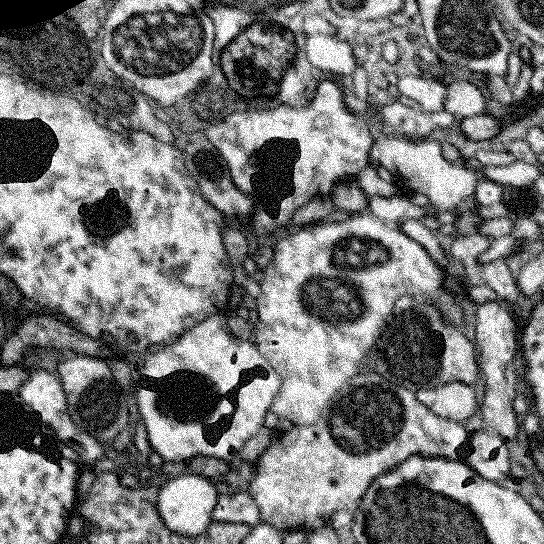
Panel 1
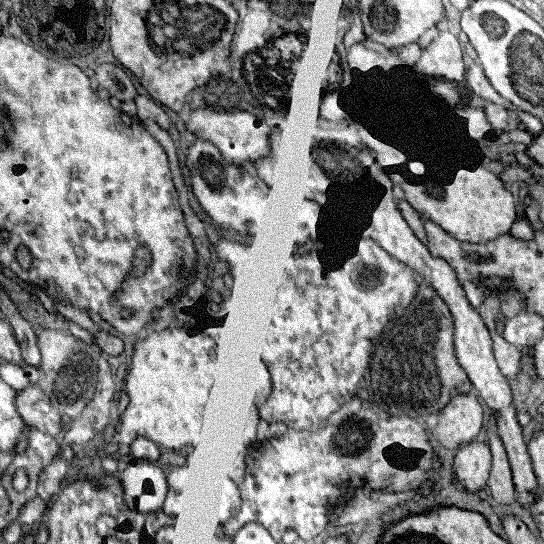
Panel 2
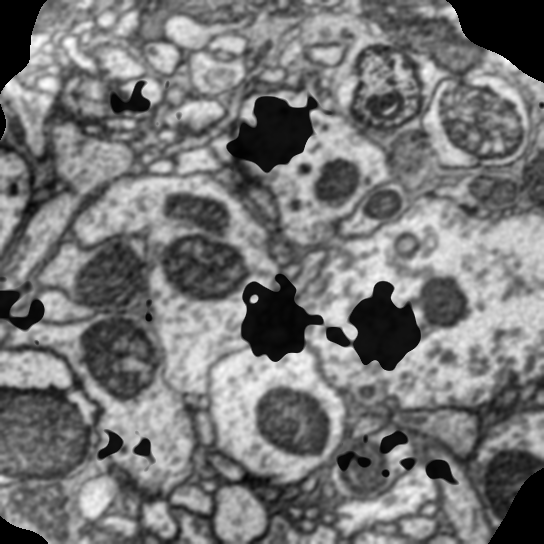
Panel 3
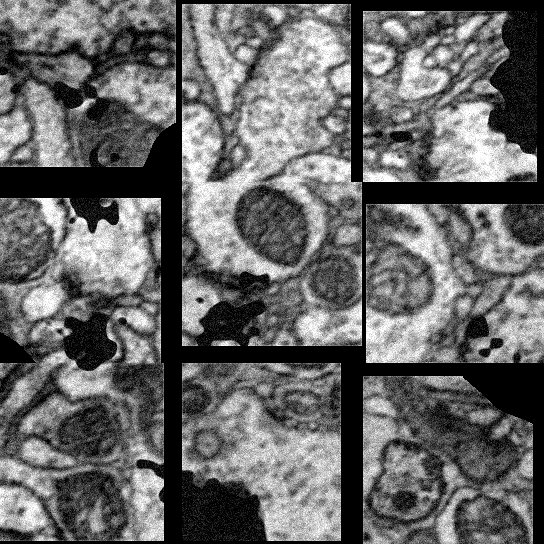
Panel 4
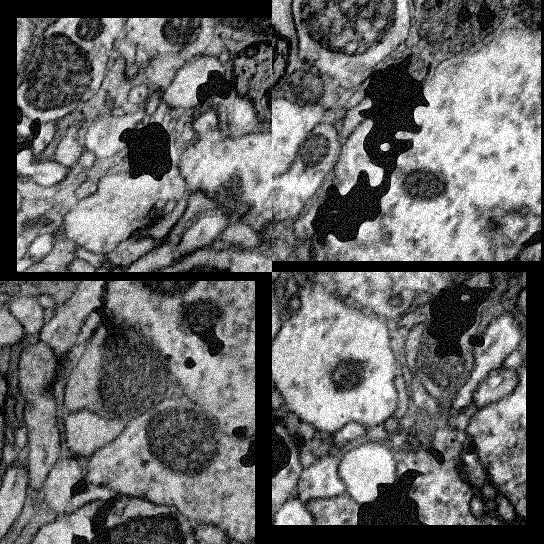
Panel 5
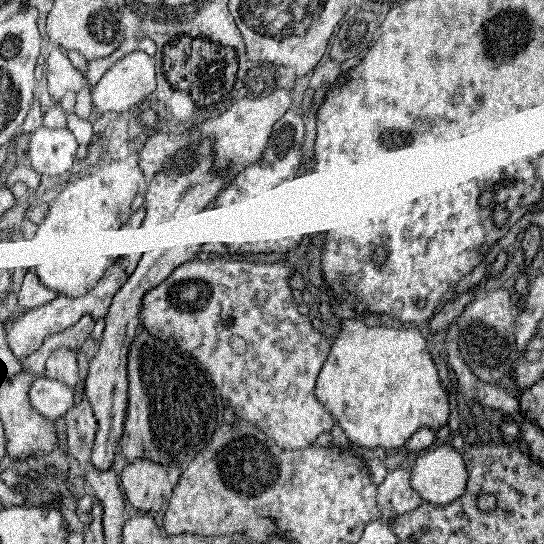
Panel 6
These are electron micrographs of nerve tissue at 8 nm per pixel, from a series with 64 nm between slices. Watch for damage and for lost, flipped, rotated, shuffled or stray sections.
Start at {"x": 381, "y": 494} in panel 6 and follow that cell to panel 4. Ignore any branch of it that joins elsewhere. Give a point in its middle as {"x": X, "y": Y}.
{"x": 138, "y": 320}

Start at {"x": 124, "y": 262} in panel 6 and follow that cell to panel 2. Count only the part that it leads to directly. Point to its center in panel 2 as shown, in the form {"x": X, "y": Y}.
{"x": 417, "y": 224}

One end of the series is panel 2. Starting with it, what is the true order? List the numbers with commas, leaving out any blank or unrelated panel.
2, 6, 5, 1, 3, 4

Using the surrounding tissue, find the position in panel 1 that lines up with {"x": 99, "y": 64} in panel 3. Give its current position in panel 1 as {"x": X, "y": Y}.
{"x": 520, "y": 167}

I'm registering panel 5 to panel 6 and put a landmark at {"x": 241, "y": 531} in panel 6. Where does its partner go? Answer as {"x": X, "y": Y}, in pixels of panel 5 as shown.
{"x": 163, "y": 501}

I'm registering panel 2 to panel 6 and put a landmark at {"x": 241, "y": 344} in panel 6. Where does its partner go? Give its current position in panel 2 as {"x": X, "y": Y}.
{"x": 334, "y": 331}

